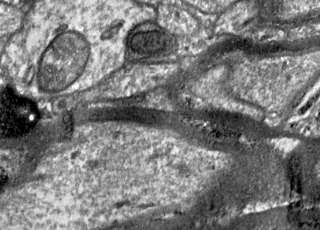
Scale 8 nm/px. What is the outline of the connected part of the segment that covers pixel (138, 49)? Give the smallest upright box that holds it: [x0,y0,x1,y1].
[126,22,177,62]

